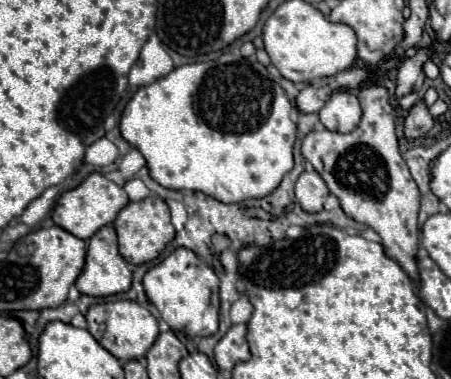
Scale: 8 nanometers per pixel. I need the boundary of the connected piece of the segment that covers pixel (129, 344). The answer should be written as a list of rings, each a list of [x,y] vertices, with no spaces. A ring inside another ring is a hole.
[[[105,301],[91,305],[87,311],[87,323],[89,323],[89,333],[117,359],[131,361],[131,359],[143,359],[149,347],[155,343],[159,335],[159,325],[157,319],[137,301]]]

